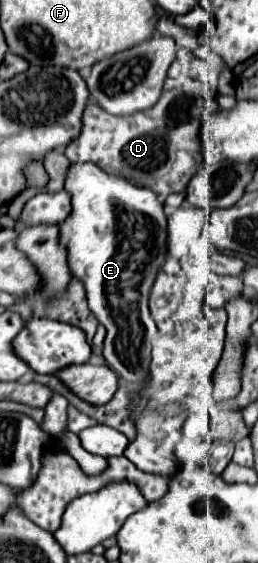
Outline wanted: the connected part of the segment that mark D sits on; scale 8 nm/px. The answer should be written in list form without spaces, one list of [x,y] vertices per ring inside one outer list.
[[[189,80],[189,84],[167,90],[155,108],[137,112],[133,116],[111,116],[97,104],[89,104],[83,114],[83,130],[79,138],[65,148],[65,156],[75,164],[99,164],[99,168],[105,172],[121,176],[135,186],[151,188],[161,198],[173,192],[183,192],[195,170],[183,174],[179,184],[169,184],[163,176],[171,170],[179,150],[189,150],[197,160],[201,160],[201,114],[205,110],[205,100],[201,98],[199,84],[201,82],[197,80]]]

